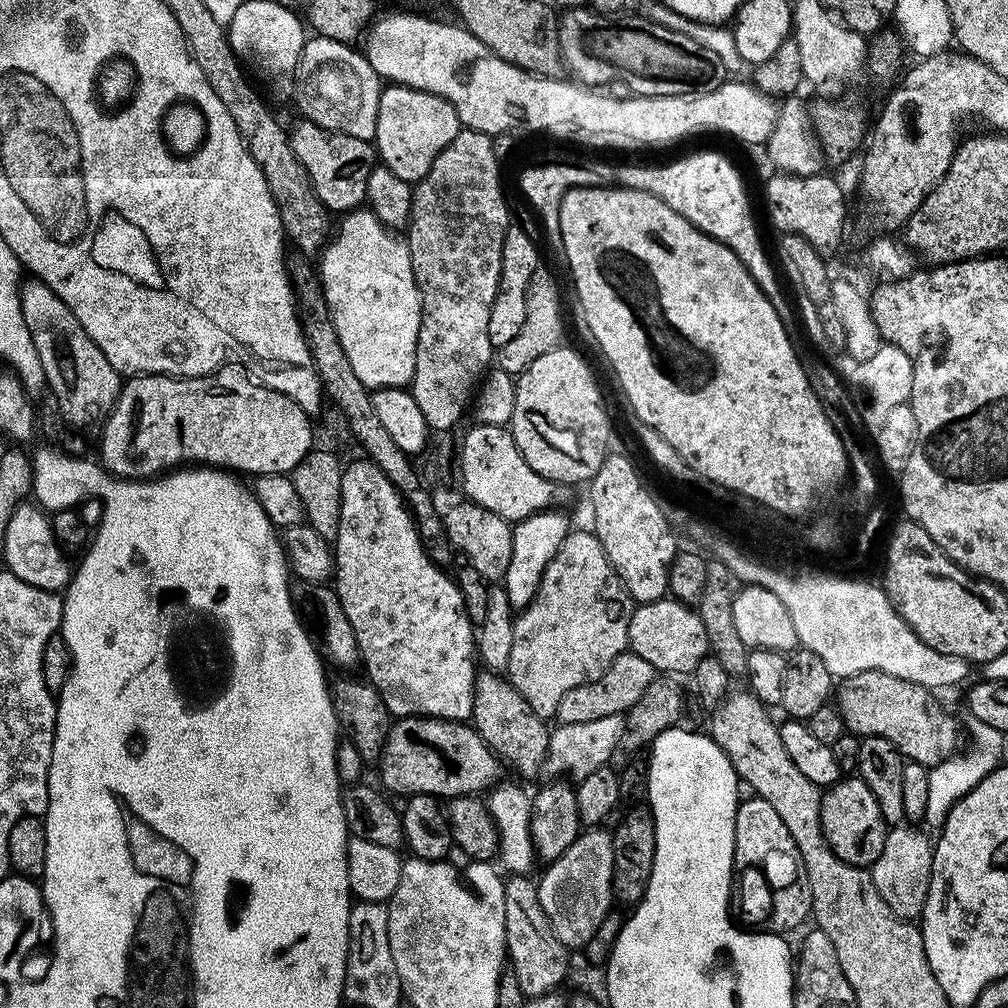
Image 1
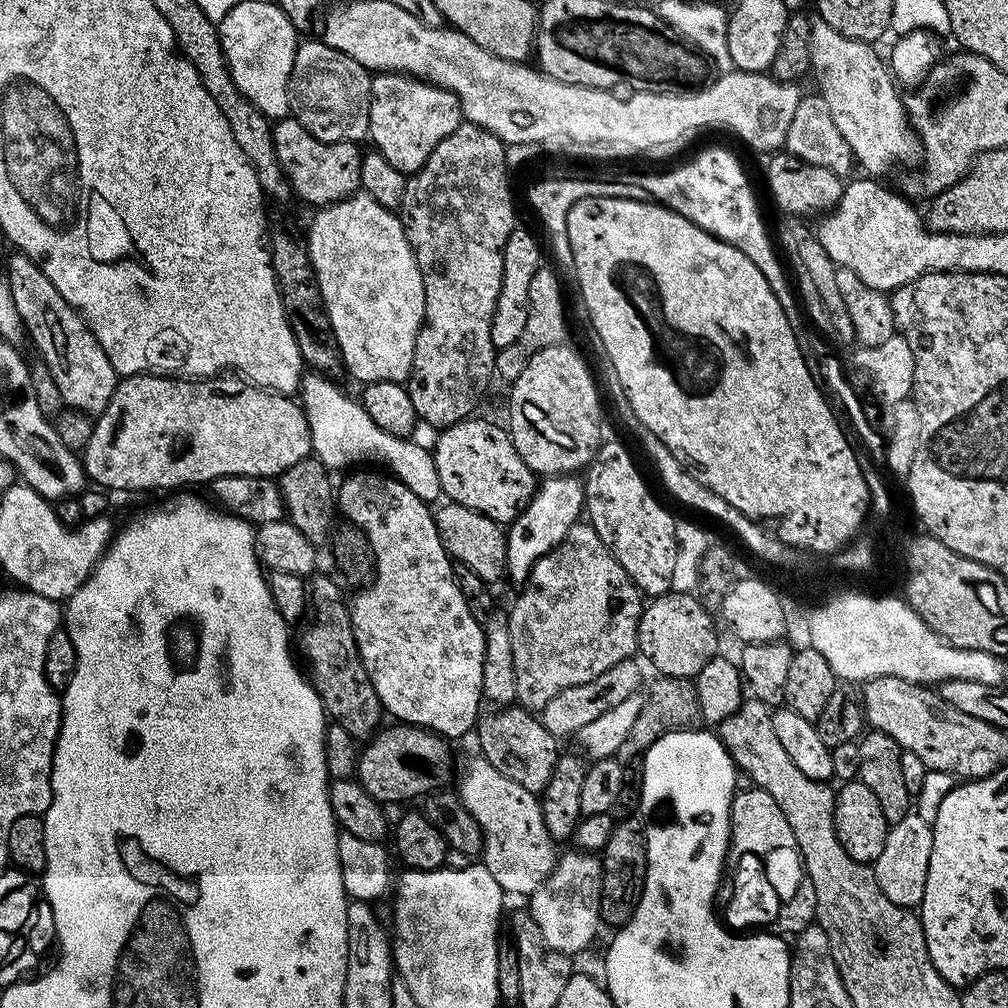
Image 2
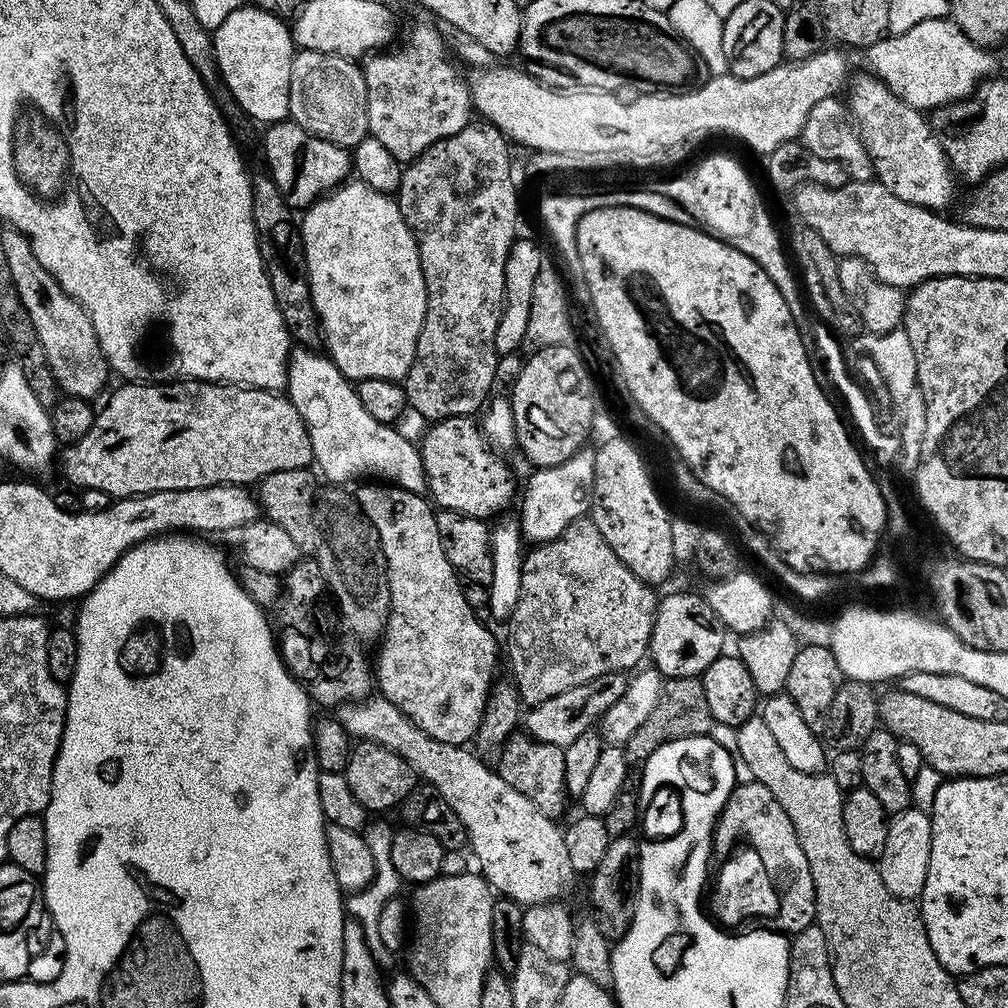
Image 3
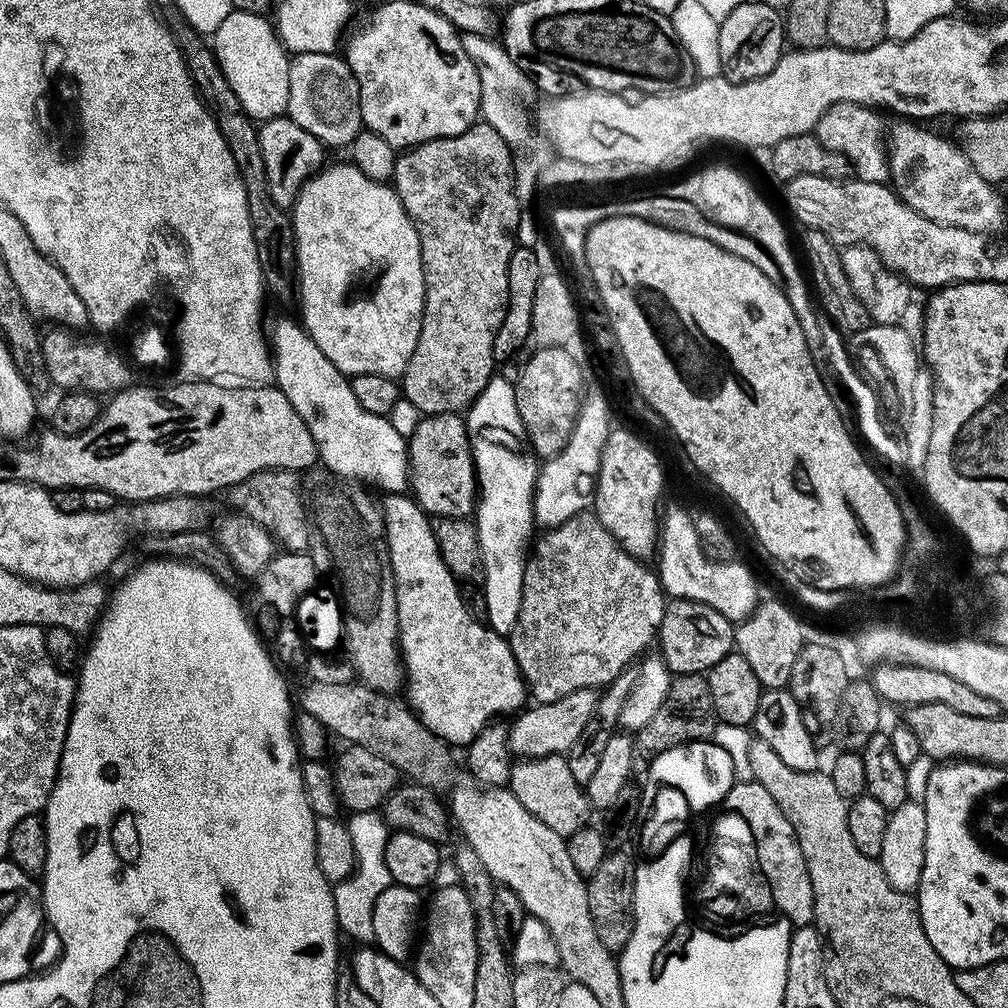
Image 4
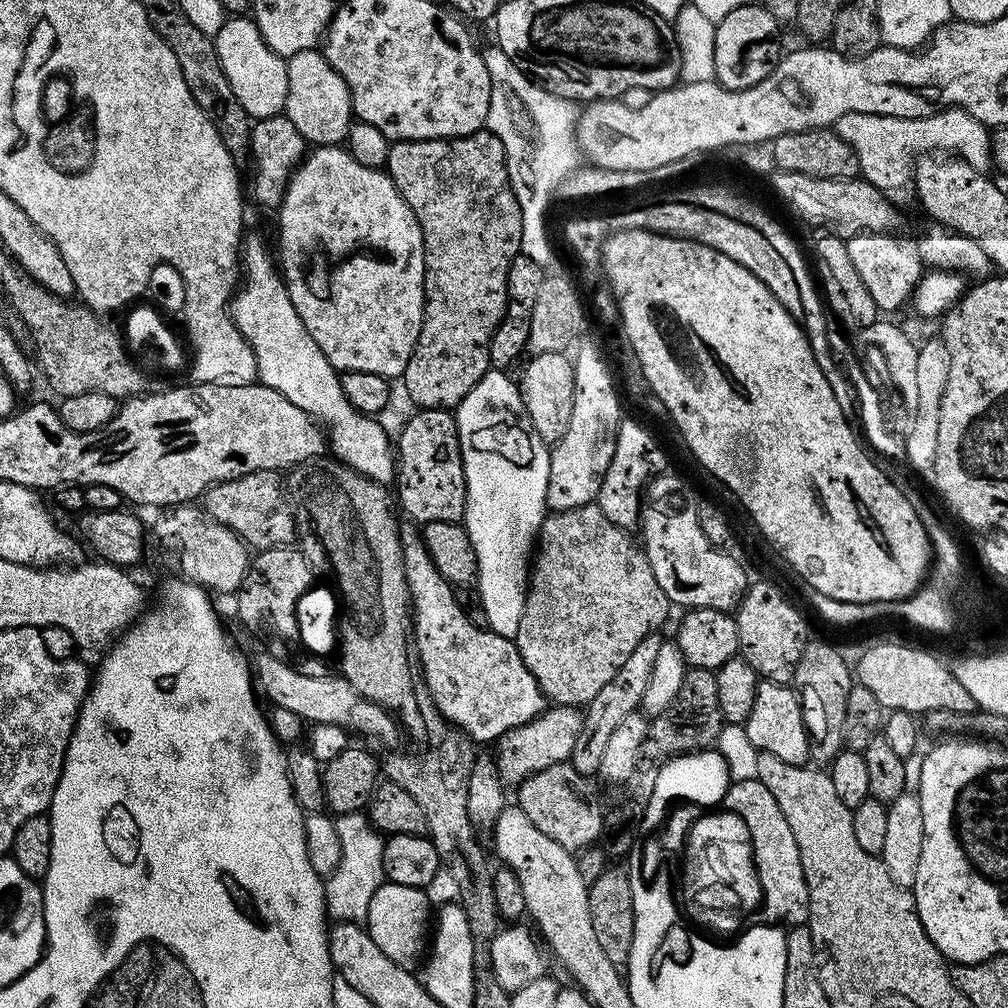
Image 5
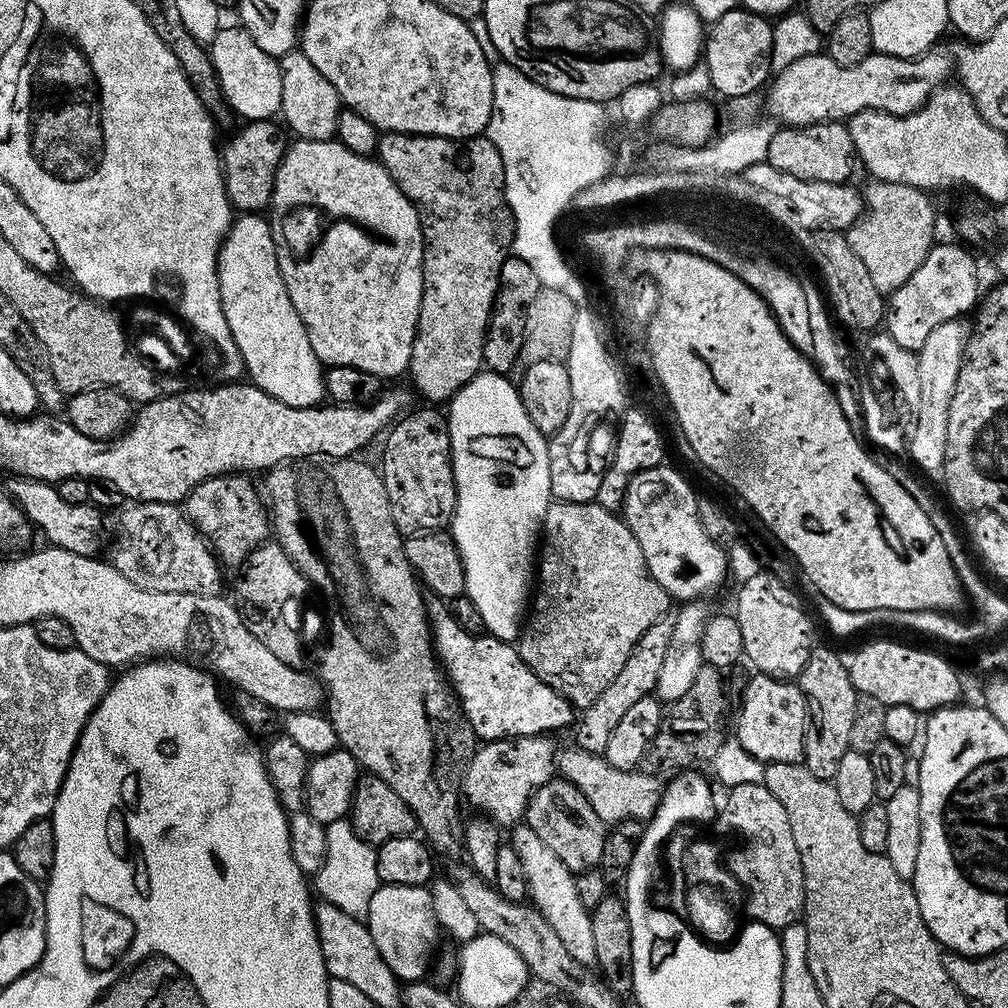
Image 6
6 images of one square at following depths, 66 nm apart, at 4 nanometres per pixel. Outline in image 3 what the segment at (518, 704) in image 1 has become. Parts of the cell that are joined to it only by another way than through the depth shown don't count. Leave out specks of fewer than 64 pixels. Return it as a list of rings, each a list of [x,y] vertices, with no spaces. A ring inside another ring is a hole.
[[[513,734],[500,752],[498,771],[502,779],[530,798],[542,814],[548,817],[559,818],[564,807],[570,803],[566,790],[566,758],[564,749],[558,746],[538,742],[527,734]]]

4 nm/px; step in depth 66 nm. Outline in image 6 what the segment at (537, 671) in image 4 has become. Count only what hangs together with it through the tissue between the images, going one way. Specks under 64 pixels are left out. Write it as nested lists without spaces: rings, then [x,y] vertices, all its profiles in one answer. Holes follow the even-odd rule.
[[[595,502],[591,504],[549,503],[542,525],[542,543],[538,548],[538,583],[535,585],[534,595],[530,600],[530,611],[523,621],[522,631],[518,637],[520,657],[522,662],[526,662],[526,666],[530,666],[530,670],[534,670],[534,674],[538,674],[542,682],[546,682],[546,686],[558,690],[558,694],[565,696],[577,709],[586,709],[590,706],[590,702],[594,702],[594,698],[598,698],[598,694],[602,694],[602,690],[606,690],[606,686],[610,686],[610,682],[614,682],[615,676],[622,671],[626,658],[630,658],[630,650],[634,650],[634,642],[638,642],[638,638],[642,638],[642,634],[646,634],[646,630],[650,630],[654,622],[669,615],[668,604],[670,605],[669,594],[666,590],[662,590],[662,586],[658,586],[658,582],[654,582],[646,566],[646,558],[642,558],[642,546],[638,546],[638,538],[634,538],[628,525],[613,509],[604,508]]]

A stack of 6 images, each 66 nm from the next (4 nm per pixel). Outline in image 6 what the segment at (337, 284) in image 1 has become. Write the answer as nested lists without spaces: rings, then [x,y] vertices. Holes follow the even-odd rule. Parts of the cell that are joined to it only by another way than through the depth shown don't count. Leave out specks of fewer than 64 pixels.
[[[296,138],[285,147],[284,157],[276,171],[271,212],[270,223],[278,254],[278,270],[282,270],[282,282],[286,282],[286,294],[290,294],[290,302],[294,302],[294,310],[298,310],[298,318],[302,318],[306,326],[306,334],[310,338],[310,346],[314,346],[314,354],[318,354],[321,364],[354,366],[358,370],[366,370],[381,378],[400,375],[403,377],[408,371],[408,363],[412,357],[424,289],[424,235],[416,205],[406,198],[406,194],[402,194],[394,178],[390,178],[388,171],[380,165],[379,159],[354,154],[354,150],[346,150],[346,146],[342,146],[335,138],[331,140]]]

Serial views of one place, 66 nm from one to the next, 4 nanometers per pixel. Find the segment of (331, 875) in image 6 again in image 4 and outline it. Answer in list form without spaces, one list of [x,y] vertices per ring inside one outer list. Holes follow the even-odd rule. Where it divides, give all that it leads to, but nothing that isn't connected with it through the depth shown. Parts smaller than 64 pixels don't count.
[[[360,811],[347,819],[348,833],[356,856],[356,868],[342,883],[333,887],[335,894],[335,916],[337,927],[356,940],[362,946],[374,942],[374,925],[372,918],[378,896],[392,883],[386,867],[386,842],[390,829],[379,811]]]

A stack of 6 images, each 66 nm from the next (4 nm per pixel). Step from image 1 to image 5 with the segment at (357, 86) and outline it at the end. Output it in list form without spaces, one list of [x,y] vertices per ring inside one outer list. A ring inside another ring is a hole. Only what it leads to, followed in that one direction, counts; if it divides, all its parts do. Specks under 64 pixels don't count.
[[[302,50],[287,57],[287,62],[288,85],[283,115],[294,122],[294,126],[298,126],[298,134],[302,134],[309,145],[343,145],[347,141],[350,126],[354,123],[354,113],[350,90],[342,74],[338,74],[338,70],[330,66],[320,50]]]

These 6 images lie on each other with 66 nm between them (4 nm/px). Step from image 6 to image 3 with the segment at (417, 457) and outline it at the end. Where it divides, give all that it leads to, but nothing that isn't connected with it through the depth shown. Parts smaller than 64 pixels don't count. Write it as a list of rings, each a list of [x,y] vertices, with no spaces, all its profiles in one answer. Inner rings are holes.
[[[473,417],[446,418],[435,421],[429,428],[432,429],[425,434],[424,441],[419,441],[418,447],[428,482],[427,495],[437,509],[483,517],[484,508],[496,508],[503,500],[511,498],[512,474],[486,443]]]

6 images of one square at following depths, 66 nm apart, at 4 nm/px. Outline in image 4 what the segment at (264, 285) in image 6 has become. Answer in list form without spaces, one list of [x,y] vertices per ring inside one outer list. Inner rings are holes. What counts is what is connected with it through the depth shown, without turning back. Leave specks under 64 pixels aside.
[[[280,320],[270,328],[274,384],[290,400],[313,435],[319,463],[336,476],[345,476],[373,489],[381,488],[381,493],[407,493],[410,481],[405,433],[400,433],[389,417],[362,410],[358,398],[354,398],[351,379],[318,350],[310,334],[293,320]]]

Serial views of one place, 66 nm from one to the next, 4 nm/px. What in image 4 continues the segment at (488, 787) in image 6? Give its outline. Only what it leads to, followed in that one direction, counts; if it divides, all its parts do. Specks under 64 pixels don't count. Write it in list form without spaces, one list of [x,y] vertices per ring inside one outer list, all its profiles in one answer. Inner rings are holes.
[[[594,688],[574,690],[574,694],[566,694],[566,698],[558,698],[558,702],[546,702],[545,704],[533,703],[525,707],[511,721],[508,729],[508,747],[517,757],[529,756],[559,756],[566,754],[570,746],[574,746],[578,734],[582,734],[590,714],[600,701],[600,692]]]

